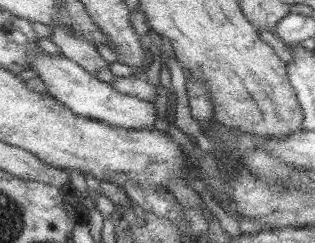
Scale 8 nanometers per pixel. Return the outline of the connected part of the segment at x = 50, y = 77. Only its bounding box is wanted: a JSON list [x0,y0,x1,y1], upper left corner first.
[28,51,157,129]

